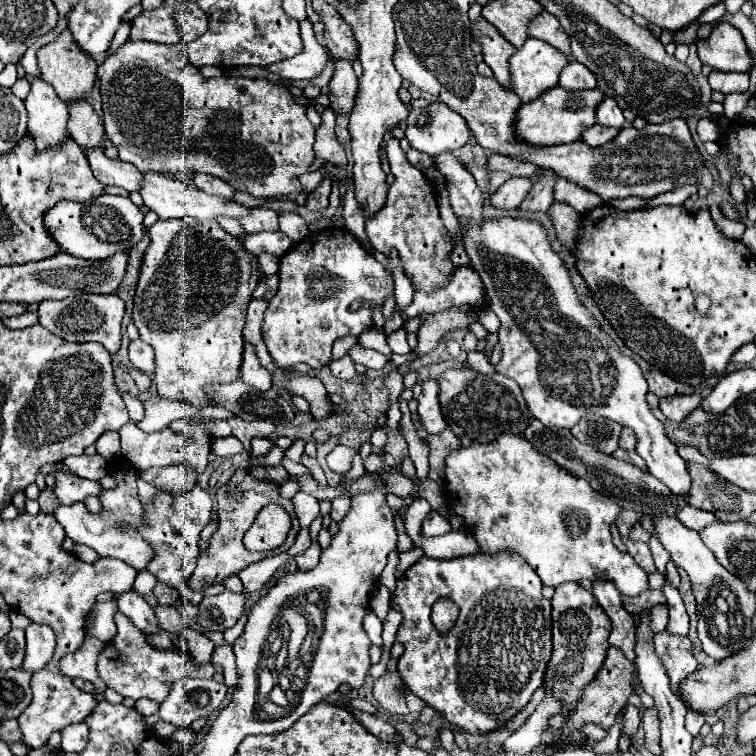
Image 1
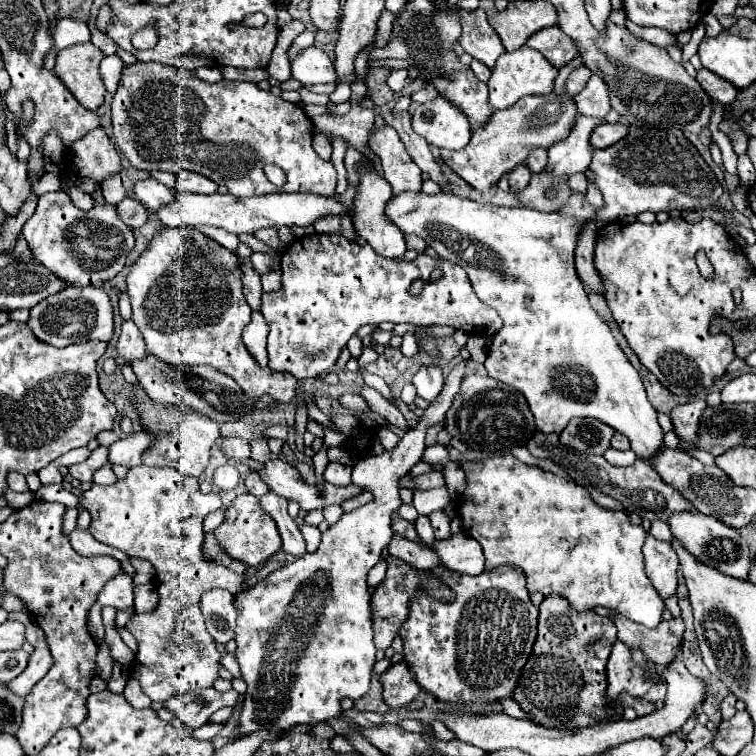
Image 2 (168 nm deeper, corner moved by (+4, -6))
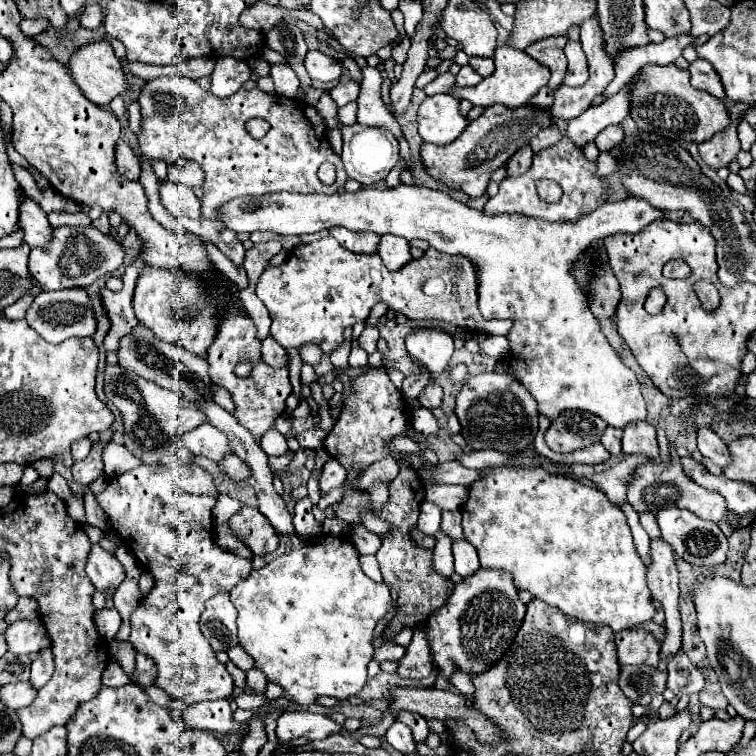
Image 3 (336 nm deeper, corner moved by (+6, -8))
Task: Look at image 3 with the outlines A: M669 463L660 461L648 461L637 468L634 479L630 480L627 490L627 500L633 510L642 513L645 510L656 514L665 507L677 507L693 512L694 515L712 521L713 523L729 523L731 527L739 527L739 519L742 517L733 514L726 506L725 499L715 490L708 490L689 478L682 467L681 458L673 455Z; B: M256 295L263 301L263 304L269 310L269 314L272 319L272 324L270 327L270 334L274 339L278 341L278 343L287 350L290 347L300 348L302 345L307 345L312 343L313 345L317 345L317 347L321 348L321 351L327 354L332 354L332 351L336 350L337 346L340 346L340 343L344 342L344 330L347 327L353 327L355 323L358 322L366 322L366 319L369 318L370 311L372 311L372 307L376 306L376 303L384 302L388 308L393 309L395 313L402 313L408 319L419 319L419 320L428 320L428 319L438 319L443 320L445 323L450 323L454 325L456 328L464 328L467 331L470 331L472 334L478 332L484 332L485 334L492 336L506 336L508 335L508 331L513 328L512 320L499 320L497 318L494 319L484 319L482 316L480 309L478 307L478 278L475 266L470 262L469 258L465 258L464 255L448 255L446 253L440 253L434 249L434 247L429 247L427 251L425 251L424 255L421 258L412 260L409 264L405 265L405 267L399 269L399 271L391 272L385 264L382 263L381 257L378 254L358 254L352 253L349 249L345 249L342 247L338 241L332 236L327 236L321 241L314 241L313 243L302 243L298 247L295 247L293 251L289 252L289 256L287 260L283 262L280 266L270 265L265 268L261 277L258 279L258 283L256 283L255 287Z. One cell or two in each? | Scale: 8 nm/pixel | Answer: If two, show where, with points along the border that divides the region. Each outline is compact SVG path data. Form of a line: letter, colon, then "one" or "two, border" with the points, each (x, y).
A: one
B: one

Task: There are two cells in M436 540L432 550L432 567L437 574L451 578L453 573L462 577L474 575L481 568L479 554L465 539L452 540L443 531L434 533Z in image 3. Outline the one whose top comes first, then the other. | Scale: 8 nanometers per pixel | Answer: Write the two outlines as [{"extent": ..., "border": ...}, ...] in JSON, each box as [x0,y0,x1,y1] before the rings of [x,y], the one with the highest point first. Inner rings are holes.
[{"extent":[432,530,454,578],"border":[[[441,530],[434,533],[434,537],[436,545],[432,550],[432,567],[442,577],[451,578],[454,575],[453,540]]]},{"extent":[453,539,481,577],"border":[[[465,539],[453,540],[454,572],[462,577],[474,575],[481,568],[479,554]]]}]

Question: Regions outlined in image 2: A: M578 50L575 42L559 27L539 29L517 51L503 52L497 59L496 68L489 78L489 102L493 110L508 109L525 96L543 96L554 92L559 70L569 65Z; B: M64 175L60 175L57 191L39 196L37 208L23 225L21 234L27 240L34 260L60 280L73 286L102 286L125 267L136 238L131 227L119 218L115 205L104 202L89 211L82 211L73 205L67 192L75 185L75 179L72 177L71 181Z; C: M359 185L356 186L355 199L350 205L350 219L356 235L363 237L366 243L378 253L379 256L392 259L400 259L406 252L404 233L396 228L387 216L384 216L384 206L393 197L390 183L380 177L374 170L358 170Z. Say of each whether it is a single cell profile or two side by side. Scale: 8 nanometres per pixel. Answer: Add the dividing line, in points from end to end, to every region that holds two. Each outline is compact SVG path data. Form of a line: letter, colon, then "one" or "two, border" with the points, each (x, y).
A: two, border (525, 44), (538, 50), (558, 70)
B: one
C: one

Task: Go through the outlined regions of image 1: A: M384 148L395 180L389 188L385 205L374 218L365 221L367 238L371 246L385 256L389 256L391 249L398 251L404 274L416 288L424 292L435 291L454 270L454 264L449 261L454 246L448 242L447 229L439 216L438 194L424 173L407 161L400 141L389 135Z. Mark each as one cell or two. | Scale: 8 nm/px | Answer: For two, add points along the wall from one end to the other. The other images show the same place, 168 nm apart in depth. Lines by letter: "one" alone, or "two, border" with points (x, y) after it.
A: one

